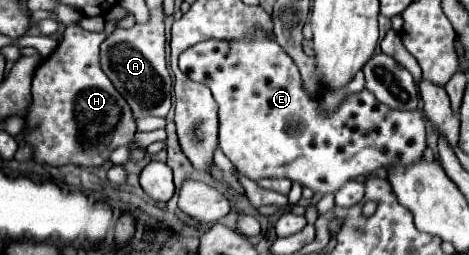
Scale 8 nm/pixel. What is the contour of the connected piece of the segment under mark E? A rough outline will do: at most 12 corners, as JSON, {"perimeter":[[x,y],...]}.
{"perimeter":[[260,27],[180,69],[240,175],[336,193],[424,157],[424,115],[332,113]]}

